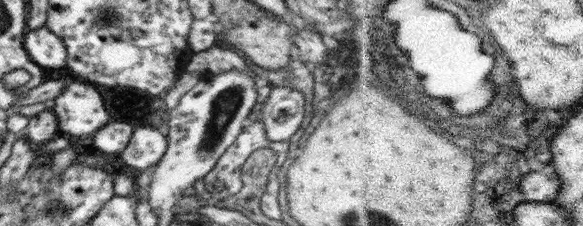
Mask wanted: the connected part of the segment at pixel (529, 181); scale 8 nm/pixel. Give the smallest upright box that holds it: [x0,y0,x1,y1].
[522,162,564,203]

